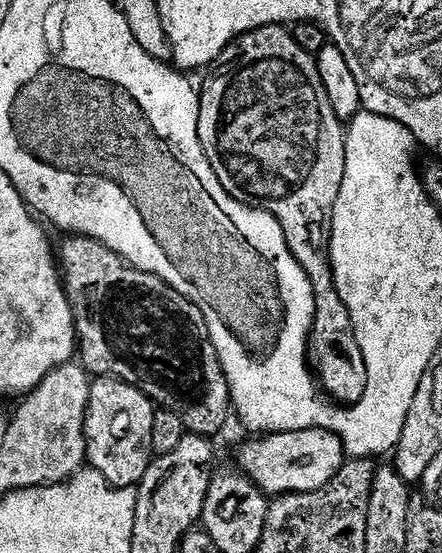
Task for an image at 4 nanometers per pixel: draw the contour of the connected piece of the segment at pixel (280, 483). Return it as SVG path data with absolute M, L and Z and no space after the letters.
M310 428L300 432L273 432L251 441L239 452L238 467L263 494L274 498L288 492L312 492L335 479L345 463L345 449L332 432Z

